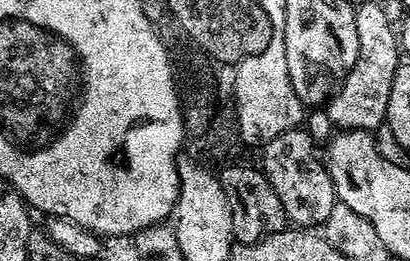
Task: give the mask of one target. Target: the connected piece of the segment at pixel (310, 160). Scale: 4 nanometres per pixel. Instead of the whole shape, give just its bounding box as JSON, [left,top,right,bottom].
[259,127,339,230]

